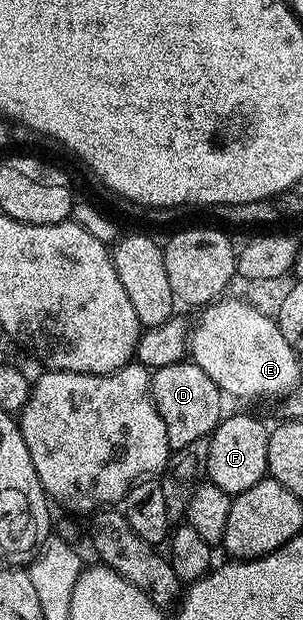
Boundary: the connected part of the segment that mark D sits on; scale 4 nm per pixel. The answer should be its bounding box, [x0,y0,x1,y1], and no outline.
[150,360,224,451]

